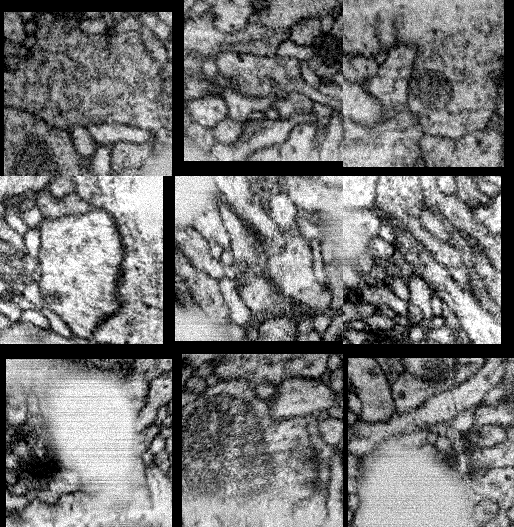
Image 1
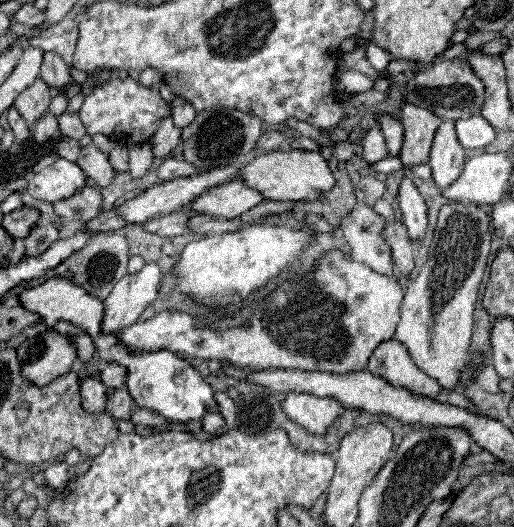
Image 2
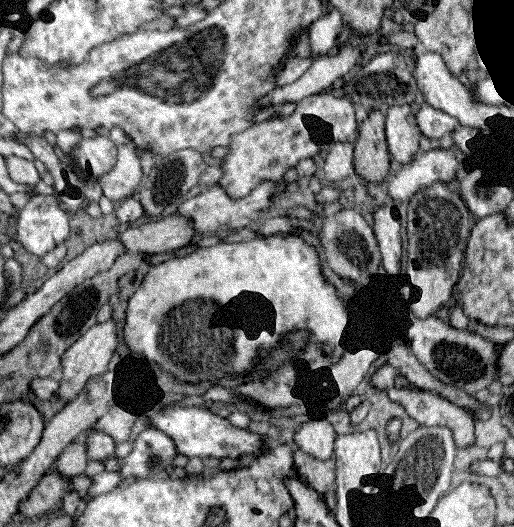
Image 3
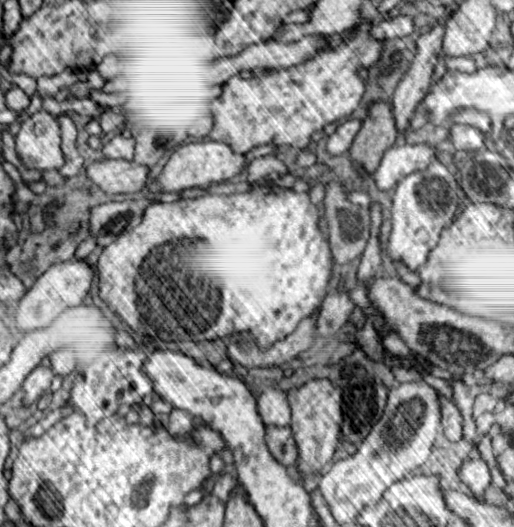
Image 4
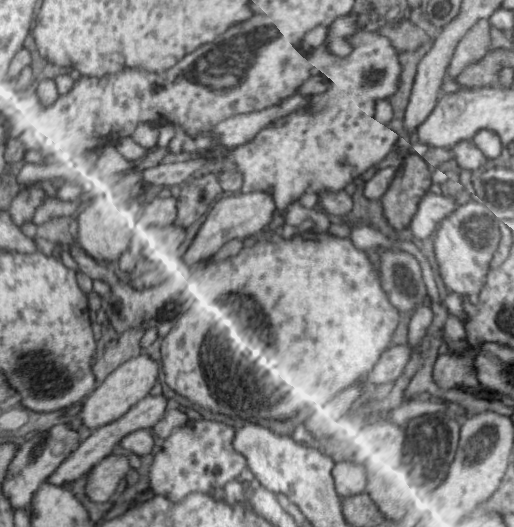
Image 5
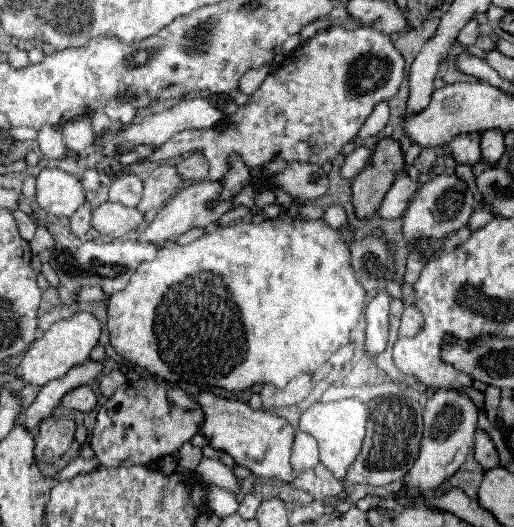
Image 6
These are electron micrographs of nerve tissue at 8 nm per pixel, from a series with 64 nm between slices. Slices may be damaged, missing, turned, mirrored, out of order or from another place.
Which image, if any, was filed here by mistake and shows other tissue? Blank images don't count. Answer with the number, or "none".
1

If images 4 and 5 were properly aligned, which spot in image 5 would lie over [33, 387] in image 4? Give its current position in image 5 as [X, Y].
[110, 473]

